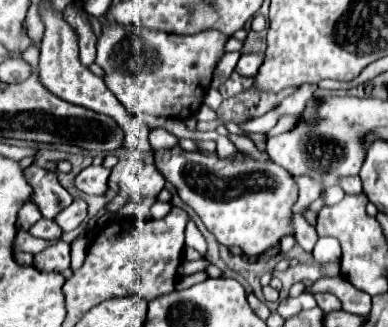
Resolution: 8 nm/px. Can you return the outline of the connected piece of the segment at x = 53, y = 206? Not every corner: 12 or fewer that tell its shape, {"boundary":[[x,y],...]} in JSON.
{"boundary":[[30,166],[24,176],[44,218],[72,204],[56,172]]}

